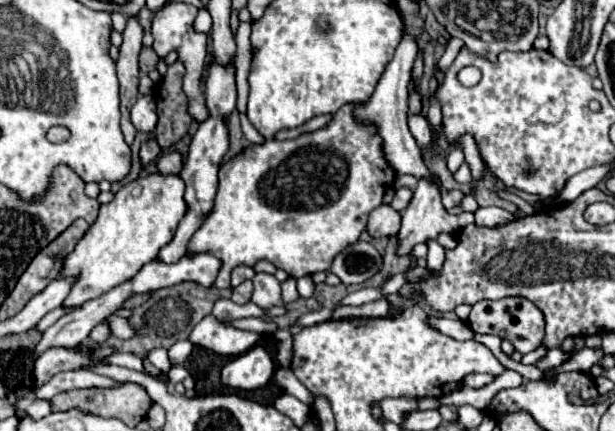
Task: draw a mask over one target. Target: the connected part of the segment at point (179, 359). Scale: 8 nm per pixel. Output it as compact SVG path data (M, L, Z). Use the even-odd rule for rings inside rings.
M189 339L171 345L171 349L169 349L169 361L171 361L171 365L173 365L173 363L181 363L181 365L183 365L185 359L189 357L191 349L193 349L193 343L191 343Z

